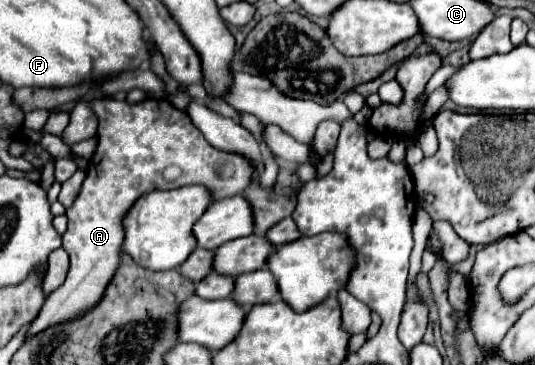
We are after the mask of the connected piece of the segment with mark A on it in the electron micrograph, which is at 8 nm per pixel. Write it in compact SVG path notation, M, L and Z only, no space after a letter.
M146 98L140 104L128 104L124 100L96 100L92 108L100 120L98 150L90 158L90 168L86 170L86 180L78 198L66 210L68 230L62 236L62 248L70 256L70 272L66 282L46 298L24 340L56 324L78 320L98 306L122 260L122 220L140 196L152 190L204 184L212 190L214 200L218 200L242 194L252 184L256 172L246 156L210 146L202 132L192 124L190 116L174 108L164 98Z

